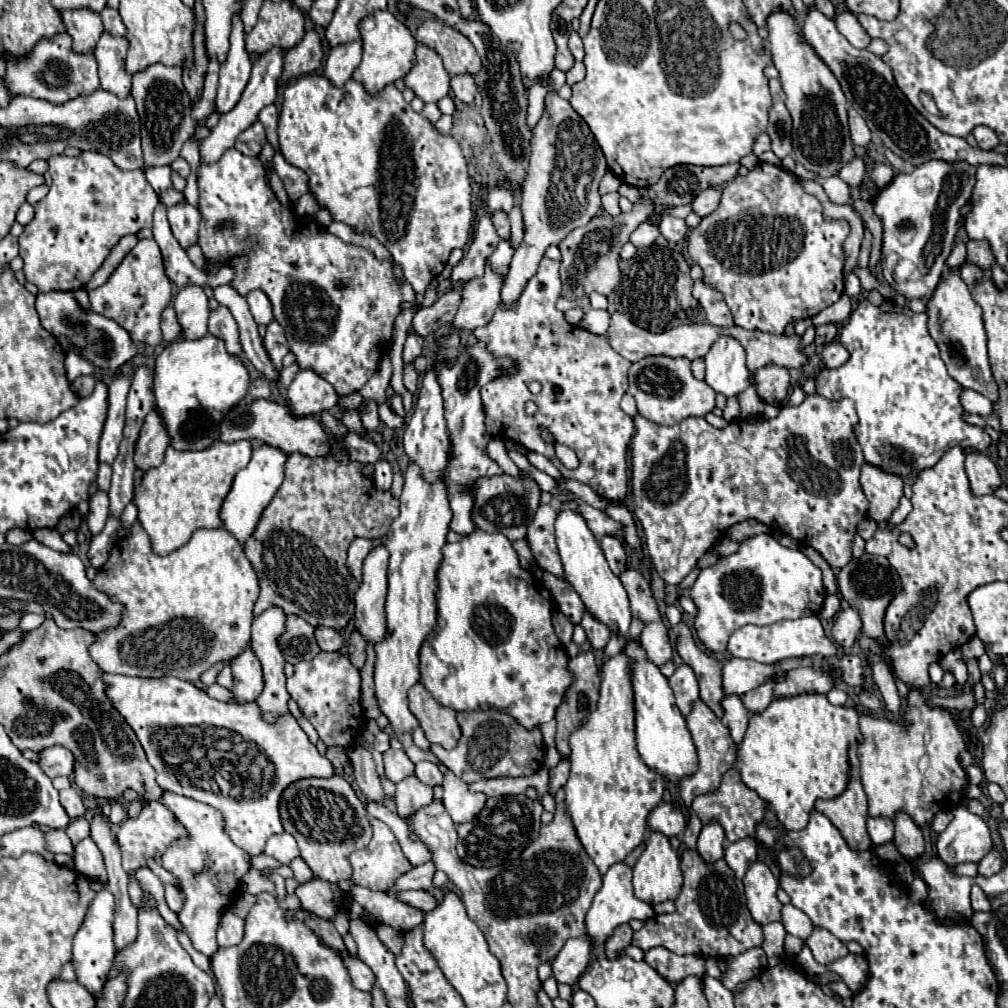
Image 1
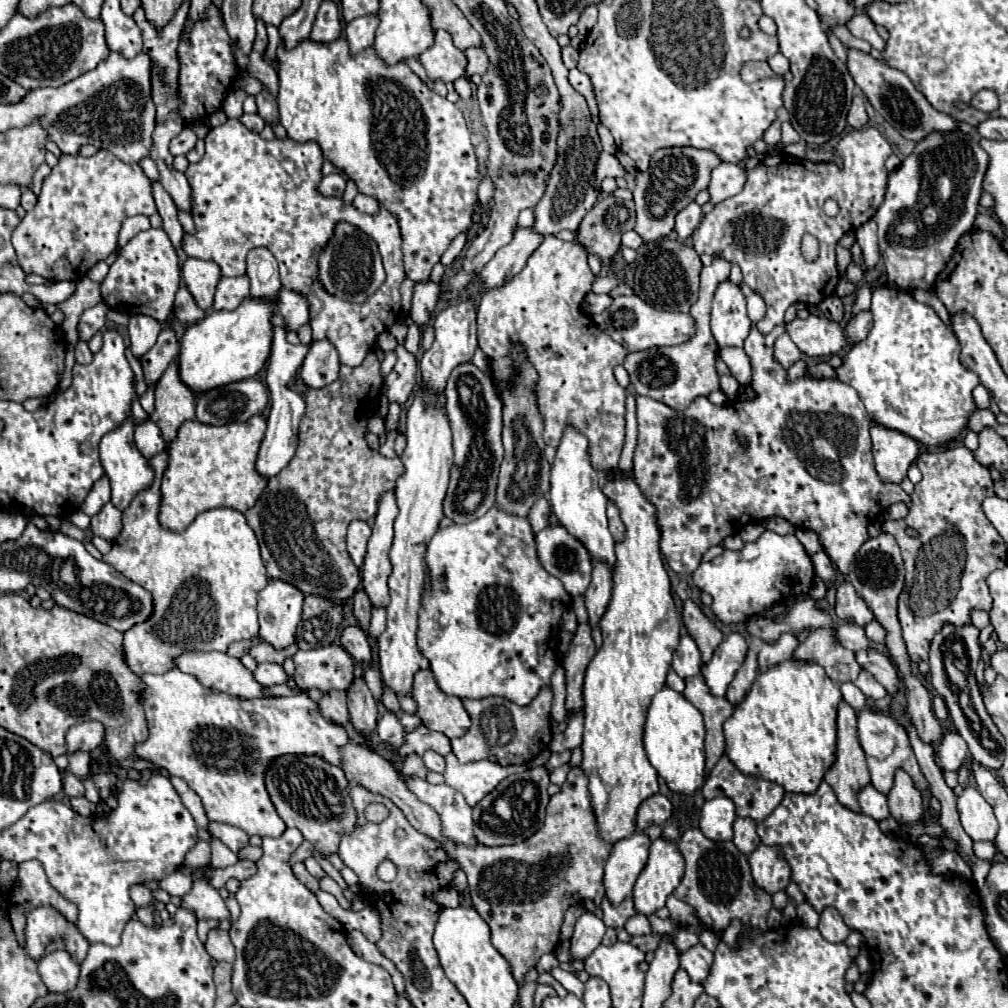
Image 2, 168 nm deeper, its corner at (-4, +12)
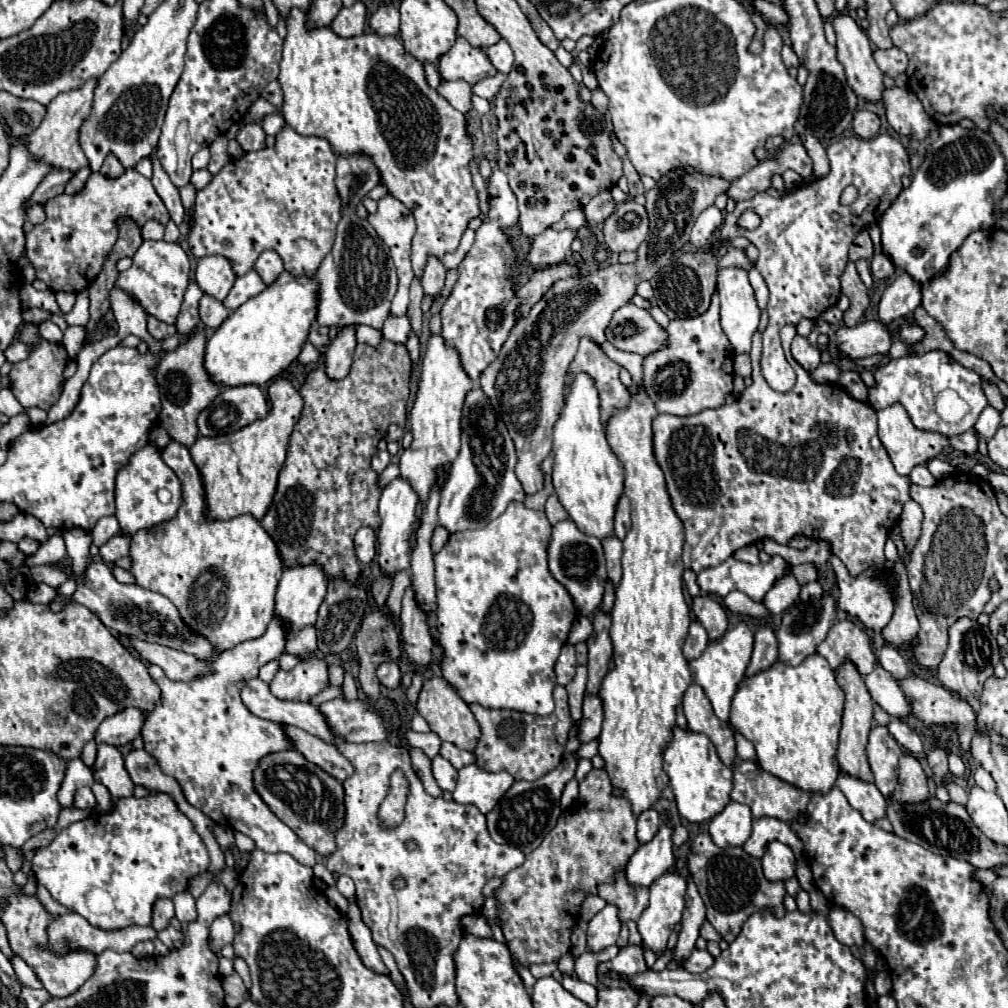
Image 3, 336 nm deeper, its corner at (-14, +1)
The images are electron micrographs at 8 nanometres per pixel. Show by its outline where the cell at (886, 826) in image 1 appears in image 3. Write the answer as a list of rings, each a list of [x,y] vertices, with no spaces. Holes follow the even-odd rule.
[[[839,775],[837,787],[843,791],[851,807],[855,807],[869,823],[887,817],[887,799],[873,783],[851,779],[849,775]]]

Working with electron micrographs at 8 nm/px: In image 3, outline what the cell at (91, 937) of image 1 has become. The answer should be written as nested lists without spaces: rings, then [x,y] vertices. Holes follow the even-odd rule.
[[[149,793],[147,797],[117,799],[115,809],[105,815],[91,815],[61,829],[47,847],[37,847],[31,859],[33,875],[55,901],[85,917],[93,927],[119,931],[133,923],[151,925],[153,903],[159,897],[173,897],[187,889],[193,875],[209,869],[209,855],[195,825],[183,815],[167,793]]]

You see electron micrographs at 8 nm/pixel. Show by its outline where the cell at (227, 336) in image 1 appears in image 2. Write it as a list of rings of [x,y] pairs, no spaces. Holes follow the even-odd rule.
[[[247,274],[243,276],[233,276],[227,278],[223,276],[217,284],[217,292],[213,298],[213,308],[215,310],[233,310],[241,300],[249,296],[249,278]]]

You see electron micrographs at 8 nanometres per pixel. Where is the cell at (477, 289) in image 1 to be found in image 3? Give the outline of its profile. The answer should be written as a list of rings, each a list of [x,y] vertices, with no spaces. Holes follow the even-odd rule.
[[[545,229],[531,241],[531,249],[525,255],[525,261],[533,267],[555,265],[571,253],[571,241],[577,237],[575,231],[553,231]]]

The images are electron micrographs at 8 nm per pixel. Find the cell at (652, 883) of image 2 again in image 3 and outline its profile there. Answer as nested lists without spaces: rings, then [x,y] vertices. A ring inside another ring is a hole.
[[[665,871],[649,887],[649,905],[637,921],[637,929],[643,937],[643,945],[661,953],[667,947],[667,939],[681,921],[687,895],[687,879],[677,871]]]

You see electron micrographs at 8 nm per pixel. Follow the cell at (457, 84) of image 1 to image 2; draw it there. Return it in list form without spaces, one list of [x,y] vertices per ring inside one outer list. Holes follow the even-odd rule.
[[[483,46],[467,48],[467,50],[465,50],[465,56],[467,56],[467,62],[469,62],[469,64],[467,64],[467,78],[473,76],[473,74],[485,74],[485,72],[487,72],[489,58],[487,58]]]

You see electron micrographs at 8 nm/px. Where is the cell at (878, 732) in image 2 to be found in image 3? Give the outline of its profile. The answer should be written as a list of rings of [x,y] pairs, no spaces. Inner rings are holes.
[[[881,725],[873,727],[869,733],[867,757],[871,771],[875,775],[875,785],[885,797],[891,797],[891,793],[897,787],[899,755],[903,755],[903,749],[895,741],[895,737],[887,731],[887,727]]]

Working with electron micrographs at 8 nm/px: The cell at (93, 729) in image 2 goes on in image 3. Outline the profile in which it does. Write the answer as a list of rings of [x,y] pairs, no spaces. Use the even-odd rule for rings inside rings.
[[[133,707],[123,709],[121,713],[107,717],[99,725],[99,729],[95,733],[95,743],[97,745],[111,743],[113,747],[127,745],[141,733],[143,723],[145,723],[145,715],[139,709],[133,709]]]

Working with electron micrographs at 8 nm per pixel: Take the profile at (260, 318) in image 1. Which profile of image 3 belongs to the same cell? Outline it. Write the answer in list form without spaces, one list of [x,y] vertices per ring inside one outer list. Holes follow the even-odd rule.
[[[265,251],[259,255],[259,259],[255,261],[255,271],[257,275],[263,279],[265,285],[275,283],[275,279],[285,271],[281,257],[275,251]]]

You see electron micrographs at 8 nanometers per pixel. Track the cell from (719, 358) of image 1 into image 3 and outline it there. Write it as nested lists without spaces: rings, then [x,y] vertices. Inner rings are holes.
[[[723,269],[719,271],[719,297],[721,297],[721,327],[723,333],[727,335],[733,351],[739,353],[749,353],[751,351],[751,337],[753,333],[759,329],[759,321],[761,321],[761,309],[755,301],[753,295],[753,287],[749,285],[747,279],[747,271],[745,269]]]

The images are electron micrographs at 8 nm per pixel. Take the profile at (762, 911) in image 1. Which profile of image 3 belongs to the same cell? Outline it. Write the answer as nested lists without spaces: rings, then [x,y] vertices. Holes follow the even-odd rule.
[[[779,841],[769,843],[761,863],[763,863],[763,873],[769,881],[787,881],[795,877],[795,855],[791,847]]]

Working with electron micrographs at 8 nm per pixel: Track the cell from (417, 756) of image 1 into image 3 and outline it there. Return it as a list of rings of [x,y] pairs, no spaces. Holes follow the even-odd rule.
[[[467,765],[459,769],[453,799],[457,803],[475,805],[481,813],[489,813],[513,783],[515,779],[507,771],[489,773],[477,765]]]

